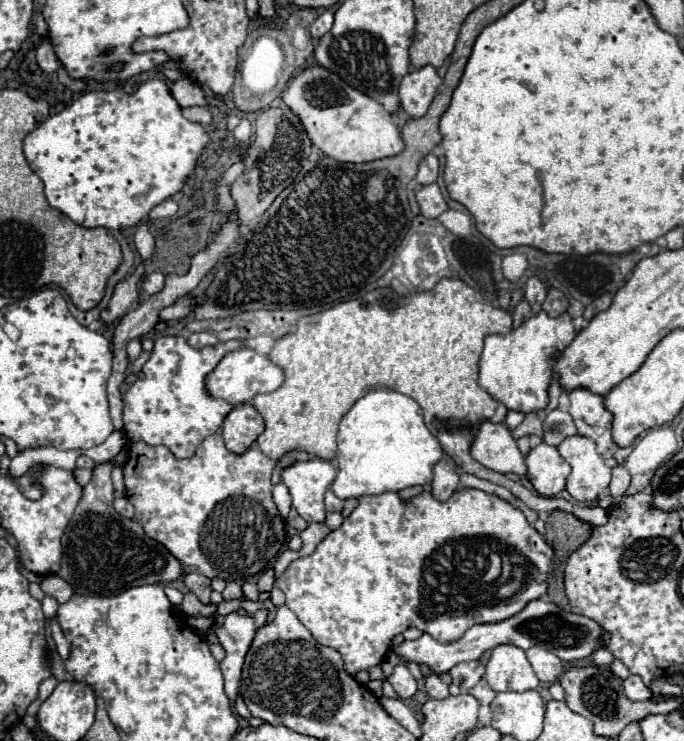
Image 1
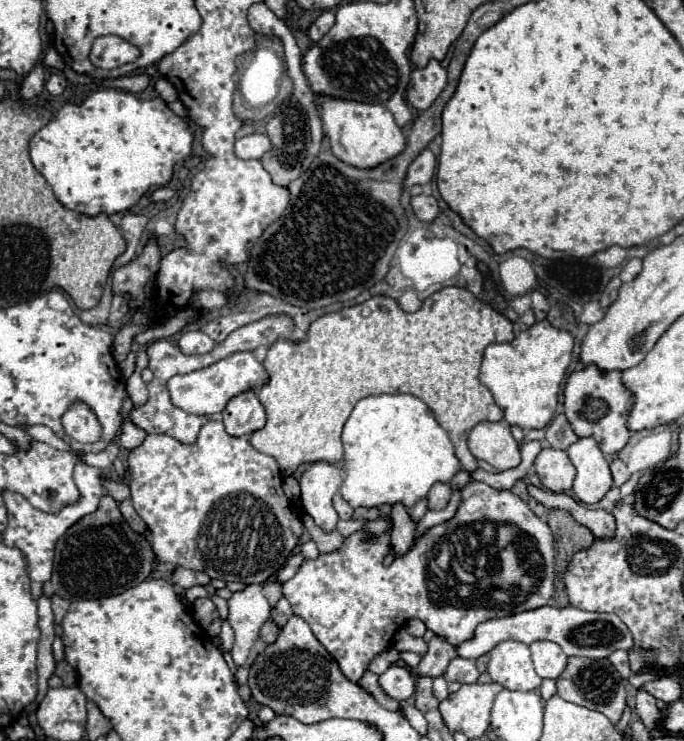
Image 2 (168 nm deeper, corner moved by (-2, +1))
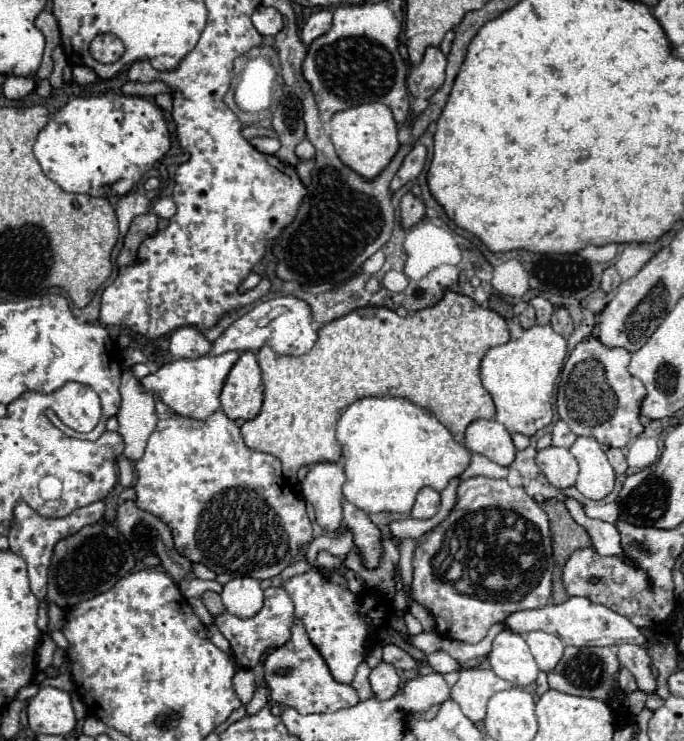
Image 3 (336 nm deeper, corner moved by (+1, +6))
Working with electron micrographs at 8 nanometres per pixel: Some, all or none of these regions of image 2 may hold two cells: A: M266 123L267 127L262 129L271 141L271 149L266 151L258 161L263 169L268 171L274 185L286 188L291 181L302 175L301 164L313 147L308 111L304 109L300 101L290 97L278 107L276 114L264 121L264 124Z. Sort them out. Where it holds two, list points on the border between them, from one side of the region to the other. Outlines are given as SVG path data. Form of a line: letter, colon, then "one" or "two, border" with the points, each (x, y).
A: one

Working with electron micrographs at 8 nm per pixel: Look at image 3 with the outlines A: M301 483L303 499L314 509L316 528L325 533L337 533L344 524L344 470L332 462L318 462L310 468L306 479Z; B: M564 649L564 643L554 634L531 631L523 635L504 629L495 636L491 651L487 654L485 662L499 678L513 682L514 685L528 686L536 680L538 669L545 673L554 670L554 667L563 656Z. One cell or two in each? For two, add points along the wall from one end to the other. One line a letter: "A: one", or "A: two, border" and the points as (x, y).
A: one
B: two, border (523, 635), (523, 639), (527, 643), (539, 668)

